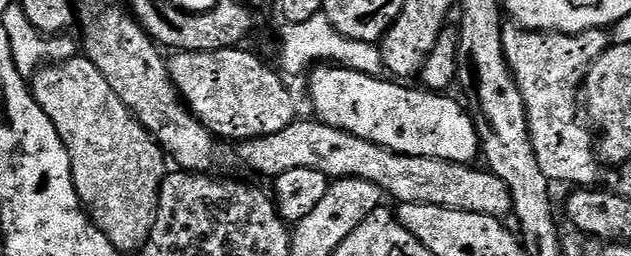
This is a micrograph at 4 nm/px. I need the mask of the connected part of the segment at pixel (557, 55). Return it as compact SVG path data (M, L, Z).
M515 23L504 26L504 54L526 103L526 115L530 123L534 155L538 155L538 167L542 167L549 182L565 181L568 187L592 187L599 182L596 180L600 177L601 162L594 148L593 130L587 124L584 126L576 116L582 113L582 86L588 76L588 69L608 50L609 44L609 34L602 29L581 33L538 33L535 29L522 29Z

